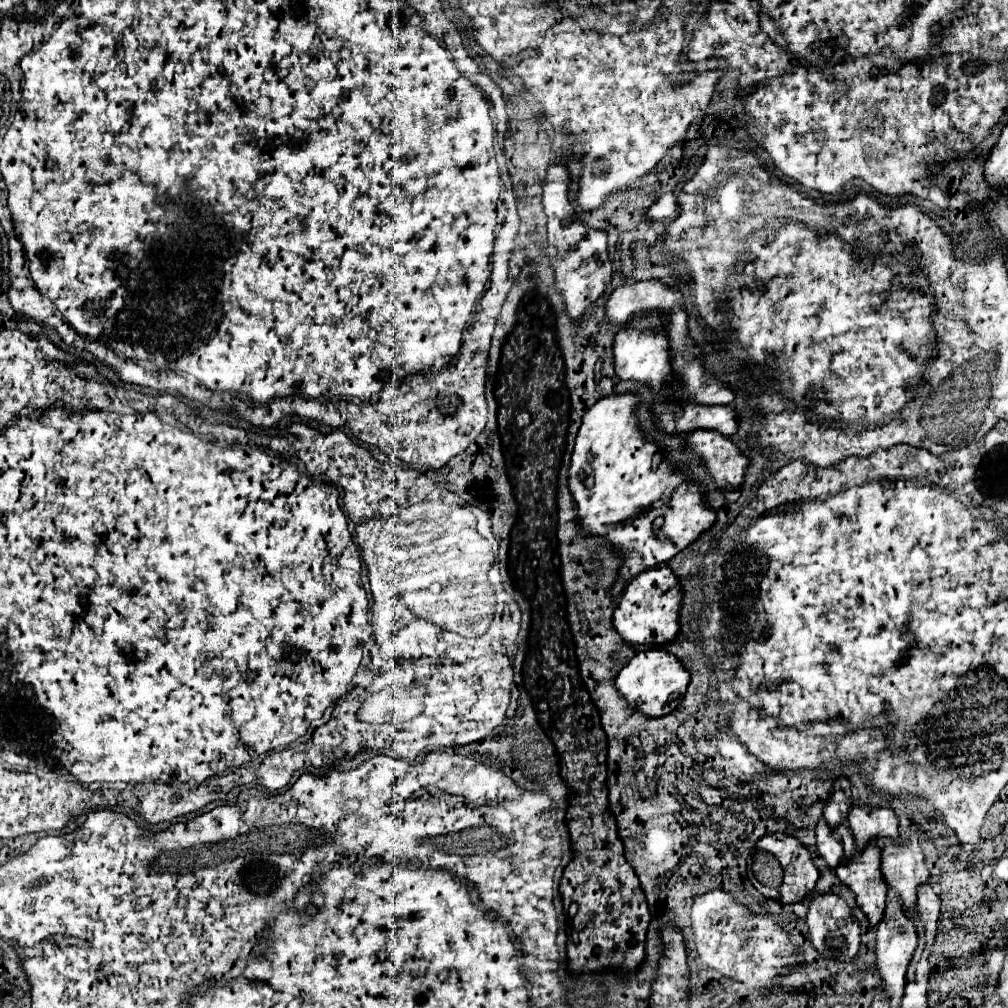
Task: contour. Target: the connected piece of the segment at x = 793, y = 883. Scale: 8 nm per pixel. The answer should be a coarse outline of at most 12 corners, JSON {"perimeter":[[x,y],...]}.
{"perimeter":[[767,834],[755,850],[783,868],[781,904],[815,890],[819,872],[797,838]]}

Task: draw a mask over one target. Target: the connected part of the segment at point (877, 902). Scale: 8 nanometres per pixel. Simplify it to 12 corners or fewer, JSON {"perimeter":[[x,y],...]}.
{"perimeter":[[869,844],[835,874],[871,926],[883,920],[881,848]]}

